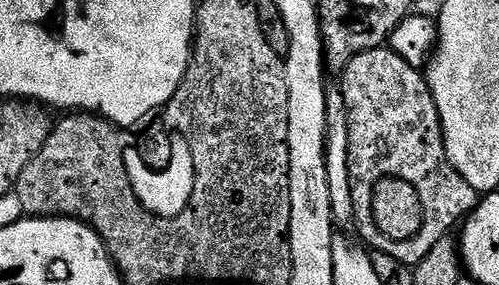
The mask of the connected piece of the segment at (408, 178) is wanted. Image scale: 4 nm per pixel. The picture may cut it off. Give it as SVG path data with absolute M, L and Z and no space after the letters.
M380 48L361 52L361 56L354 58L347 69L342 71L341 78L343 78L343 83L341 83L343 99L349 116L349 180L353 192L354 229L359 229L360 236L368 242L366 245L372 251L393 256L394 260L399 260L413 268L422 258L429 256L429 248L433 248L433 244L437 244L437 240L448 237L452 233L451 229L455 225L456 229L466 219L467 215L478 206L481 196L476 190L469 188L469 184L465 184L465 180L461 180L457 168L453 168L453 164L449 164L449 156L445 152L445 144L443 143L443 129L441 128L441 116L437 112L437 104L433 100L431 89L427 87L426 77L416 67L401 60L401 56L397 56L395 50Z

